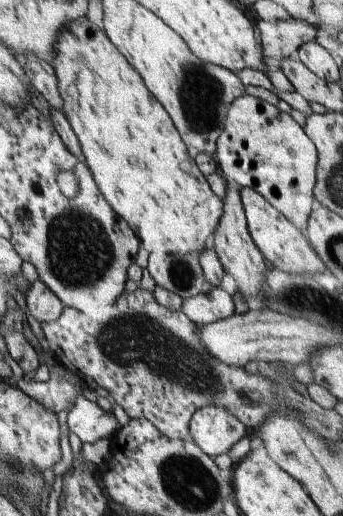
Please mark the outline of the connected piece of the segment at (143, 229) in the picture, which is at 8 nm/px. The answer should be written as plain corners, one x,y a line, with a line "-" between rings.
87,17
75,20
68,27
64,27
63,31
59,32
59,39
55,42
55,51
51,60
55,75
57,76
58,92
63,100
63,113
68,119
74,134
78,137
85,163
93,174
94,180
104,195
106,202
112,207
112,210
121,216
136,233
140,239
140,244
151,253
160,252
160,254
172,254
172,256
184,256
184,253
198,254
198,264
200,253
211,245
213,232
223,211
223,200
214,194
211,186
208,184
207,178
198,168
195,159
188,152
187,146
181,139
180,133
173,125
172,119
165,108
156,100
156,97
148,90
144,79
138,74
138,71
121,55
121,52
110,42
107,34
101,30
96,24
88,20

